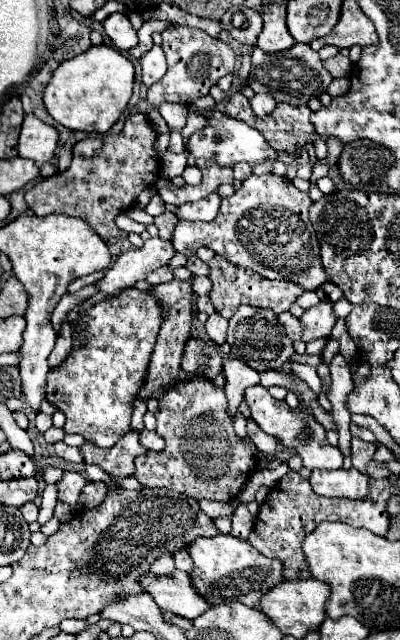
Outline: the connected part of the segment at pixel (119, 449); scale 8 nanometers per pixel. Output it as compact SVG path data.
M127 432L109 450L93 448L93 444L83 444L79 450L81 450L85 464L97 464L115 478L127 478L127 476L133 476L133 472L135 472L135 464L133 464L135 456L147 452L147 448L143 448L139 444L137 434L139 432Z

